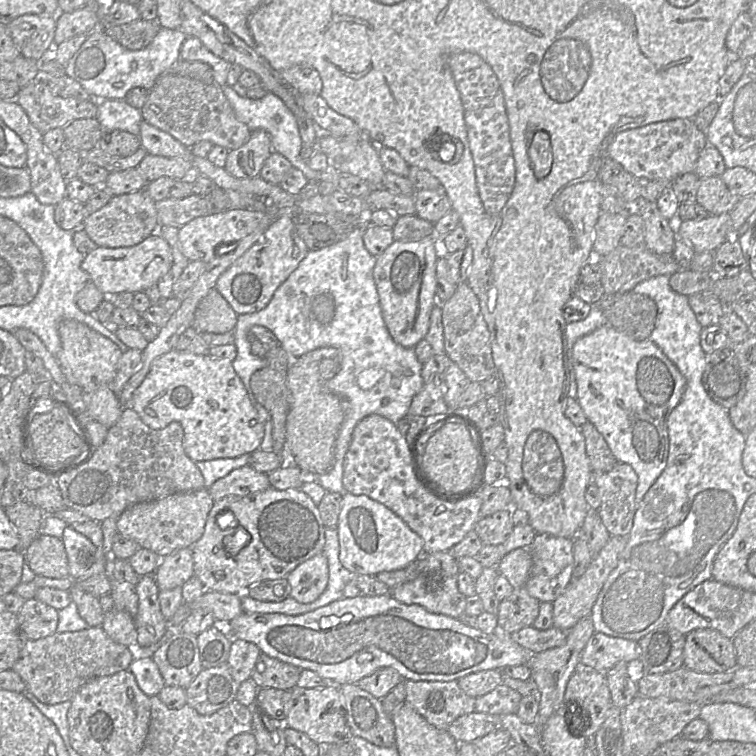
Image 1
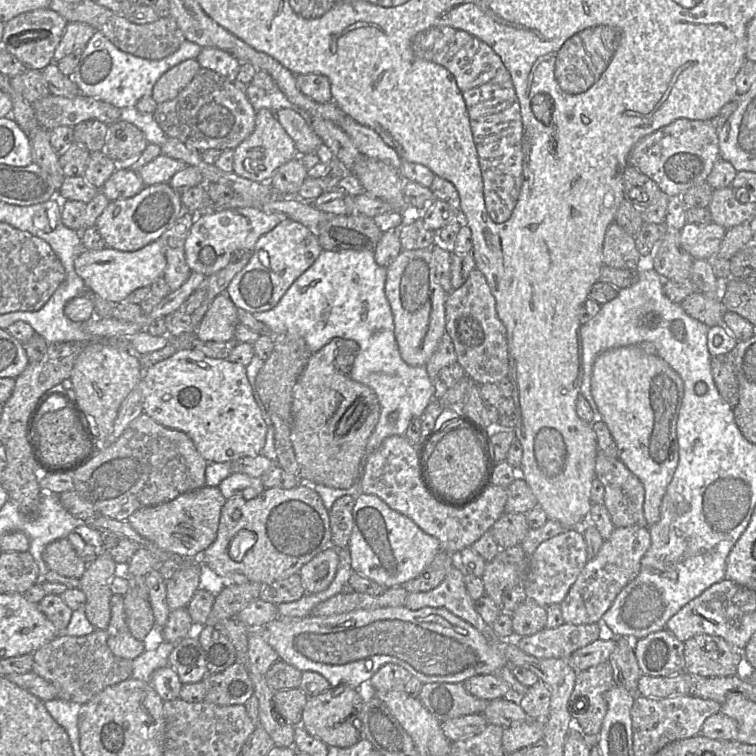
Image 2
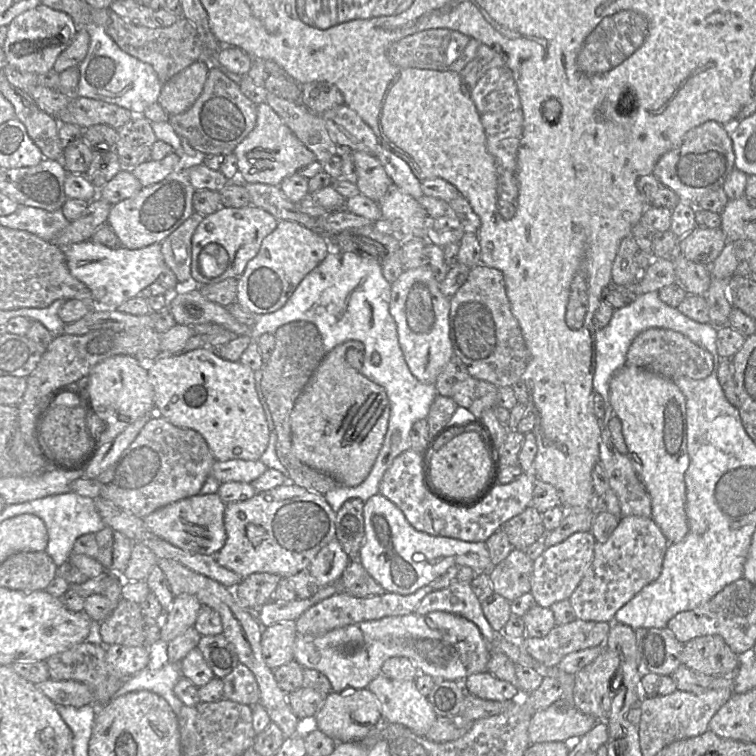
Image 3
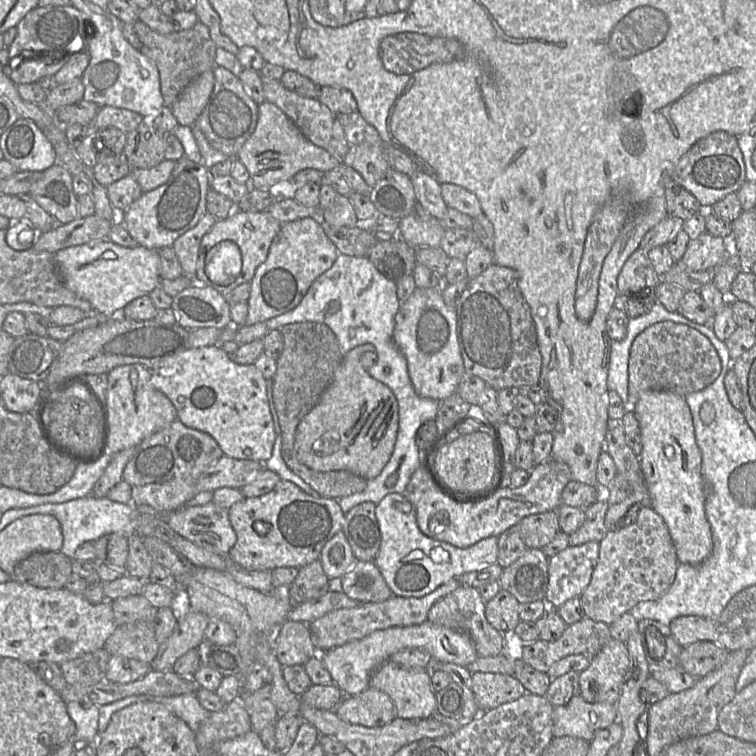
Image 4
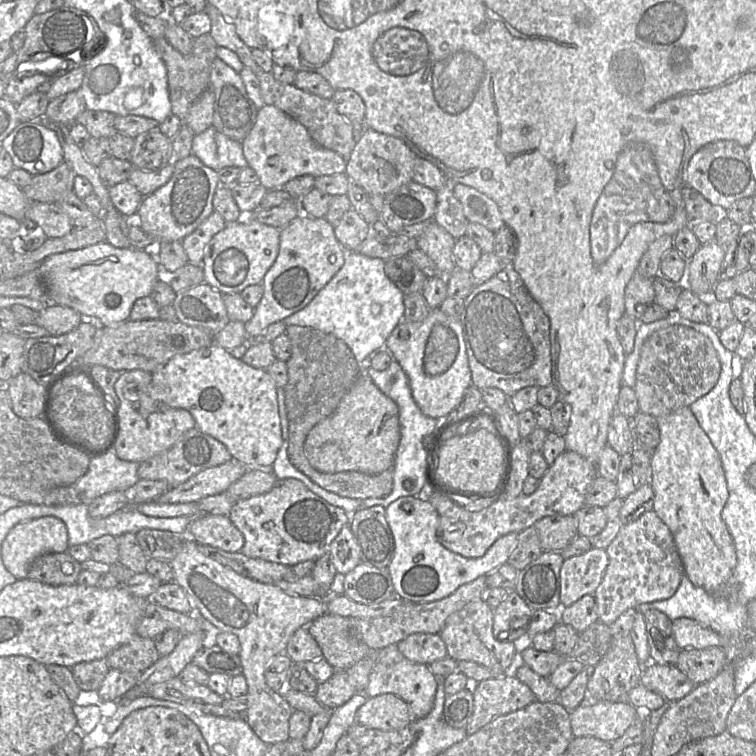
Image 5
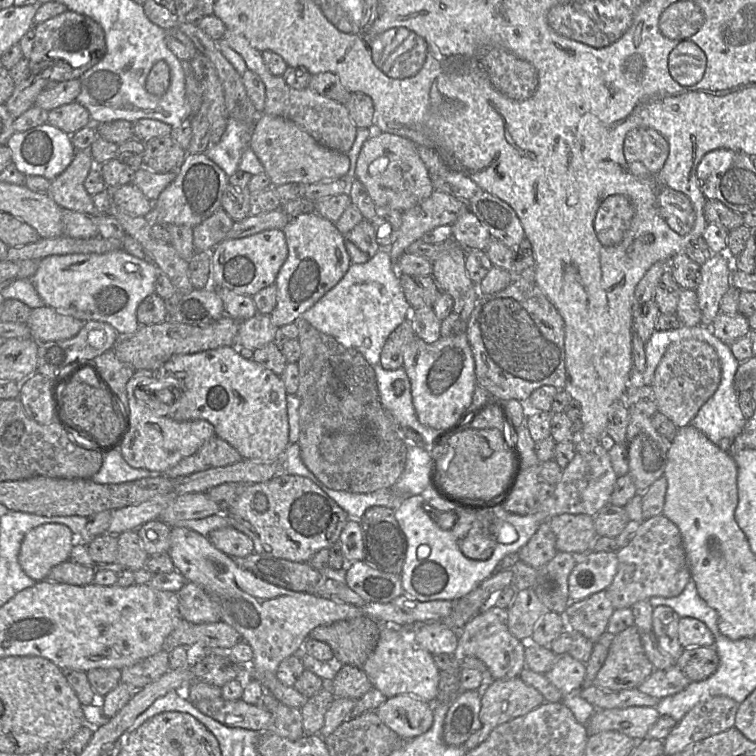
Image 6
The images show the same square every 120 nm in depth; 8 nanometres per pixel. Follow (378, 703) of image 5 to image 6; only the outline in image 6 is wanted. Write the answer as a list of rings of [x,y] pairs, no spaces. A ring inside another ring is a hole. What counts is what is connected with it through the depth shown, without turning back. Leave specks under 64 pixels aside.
[[[408,694],[387,698],[375,712],[386,726],[404,739],[413,739],[428,731],[434,719],[432,703]]]

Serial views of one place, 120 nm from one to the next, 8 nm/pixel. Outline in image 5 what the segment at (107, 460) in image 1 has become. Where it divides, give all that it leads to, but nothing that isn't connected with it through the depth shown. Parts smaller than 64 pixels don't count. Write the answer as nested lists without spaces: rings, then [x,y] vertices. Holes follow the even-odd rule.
[[[198,428],[185,432],[170,448],[139,463],[139,479],[164,480],[170,488],[177,487],[197,473],[233,459],[226,446]]]

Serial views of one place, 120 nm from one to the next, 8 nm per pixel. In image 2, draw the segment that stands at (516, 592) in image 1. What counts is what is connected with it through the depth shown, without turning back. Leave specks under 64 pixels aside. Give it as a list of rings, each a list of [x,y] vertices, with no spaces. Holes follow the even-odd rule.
[[[530,599],[520,604],[510,615],[513,632],[517,636],[533,635],[546,626],[546,608]]]

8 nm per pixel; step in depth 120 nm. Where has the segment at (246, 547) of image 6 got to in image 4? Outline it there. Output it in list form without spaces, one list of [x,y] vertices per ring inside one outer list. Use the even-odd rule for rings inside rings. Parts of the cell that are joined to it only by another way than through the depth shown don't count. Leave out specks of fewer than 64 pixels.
[[[212,501],[205,505],[182,506],[164,516],[168,526],[182,537],[209,551],[228,555],[237,541],[237,535],[230,523],[228,509]]]

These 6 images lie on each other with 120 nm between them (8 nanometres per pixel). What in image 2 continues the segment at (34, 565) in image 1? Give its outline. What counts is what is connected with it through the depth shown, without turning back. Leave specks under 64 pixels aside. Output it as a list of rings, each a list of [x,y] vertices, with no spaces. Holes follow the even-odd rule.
[[[67,538],[50,542],[44,548],[42,558],[50,570],[71,578],[80,579],[87,567]]]

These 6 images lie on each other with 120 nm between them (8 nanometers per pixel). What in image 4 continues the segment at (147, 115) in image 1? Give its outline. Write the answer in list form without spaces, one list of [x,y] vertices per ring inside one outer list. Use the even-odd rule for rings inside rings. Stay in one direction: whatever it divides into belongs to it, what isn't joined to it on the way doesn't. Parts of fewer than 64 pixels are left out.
[[[222,66],[213,68],[214,87],[202,113],[195,121],[208,144],[229,158],[237,158],[238,151],[255,130],[258,104],[247,93],[240,78]]]

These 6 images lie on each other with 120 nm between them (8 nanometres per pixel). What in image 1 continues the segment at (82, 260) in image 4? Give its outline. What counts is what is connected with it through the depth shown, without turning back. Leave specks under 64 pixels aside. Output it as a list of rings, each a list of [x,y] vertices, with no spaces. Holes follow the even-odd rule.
[[[156,232],[143,242],[131,247],[97,247],[84,257],[81,268],[93,284],[107,297],[123,292],[144,292],[157,285],[173,265],[173,253],[168,242]]]

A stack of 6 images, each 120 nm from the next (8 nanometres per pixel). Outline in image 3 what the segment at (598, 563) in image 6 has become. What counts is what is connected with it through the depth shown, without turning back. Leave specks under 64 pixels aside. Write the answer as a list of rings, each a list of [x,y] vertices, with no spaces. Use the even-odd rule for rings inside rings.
[[[576,532],[564,541],[547,547],[533,561],[530,593],[539,606],[550,608],[555,602],[569,599],[592,562],[595,544],[591,532]]]

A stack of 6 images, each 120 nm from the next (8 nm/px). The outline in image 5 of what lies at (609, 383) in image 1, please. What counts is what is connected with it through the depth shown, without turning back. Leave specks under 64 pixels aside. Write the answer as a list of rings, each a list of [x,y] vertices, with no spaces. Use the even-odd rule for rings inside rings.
[[[681,407],[656,418],[660,441],[650,462],[653,510],[669,528],[689,580],[709,593],[728,597],[734,589],[731,582],[737,556],[722,519],[729,492],[720,455],[690,407]]]

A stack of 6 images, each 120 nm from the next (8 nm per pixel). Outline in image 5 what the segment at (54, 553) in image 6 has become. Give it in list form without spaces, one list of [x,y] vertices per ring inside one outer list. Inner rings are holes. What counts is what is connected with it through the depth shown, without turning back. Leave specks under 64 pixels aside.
[[[46,516],[24,521],[14,526],[2,543],[1,557],[9,572],[17,579],[25,579],[29,565],[36,557],[48,552],[65,552],[69,547],[66,524],[59,518]]]

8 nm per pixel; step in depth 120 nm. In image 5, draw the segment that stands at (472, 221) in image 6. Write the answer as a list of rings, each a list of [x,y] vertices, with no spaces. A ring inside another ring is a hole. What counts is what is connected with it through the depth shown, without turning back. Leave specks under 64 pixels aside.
[[[452,184],[436,190],[437,204],[433,220],[442,226],[454,239],[466,235],[468,219],[460,201],[454,196]]]

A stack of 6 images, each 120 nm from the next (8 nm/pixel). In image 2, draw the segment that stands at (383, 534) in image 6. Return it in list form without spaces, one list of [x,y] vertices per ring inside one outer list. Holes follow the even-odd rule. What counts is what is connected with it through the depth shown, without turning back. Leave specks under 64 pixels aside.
[[[345,495],[337,499],[329,510],[332,546],[336,549],[348,549],[355,502],[356,499],[353,496]]]

